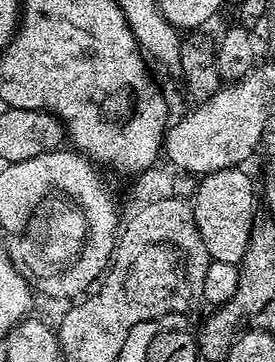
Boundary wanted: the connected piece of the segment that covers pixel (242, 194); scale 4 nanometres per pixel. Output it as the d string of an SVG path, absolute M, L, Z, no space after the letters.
M237 166L199 177L196 197L190 200L198 234L202 234L209 257L218 262L239 265L242 254L246 254L246 242L250 242L250 226L258 211L258 192L252 189L252 180L244 170Z

